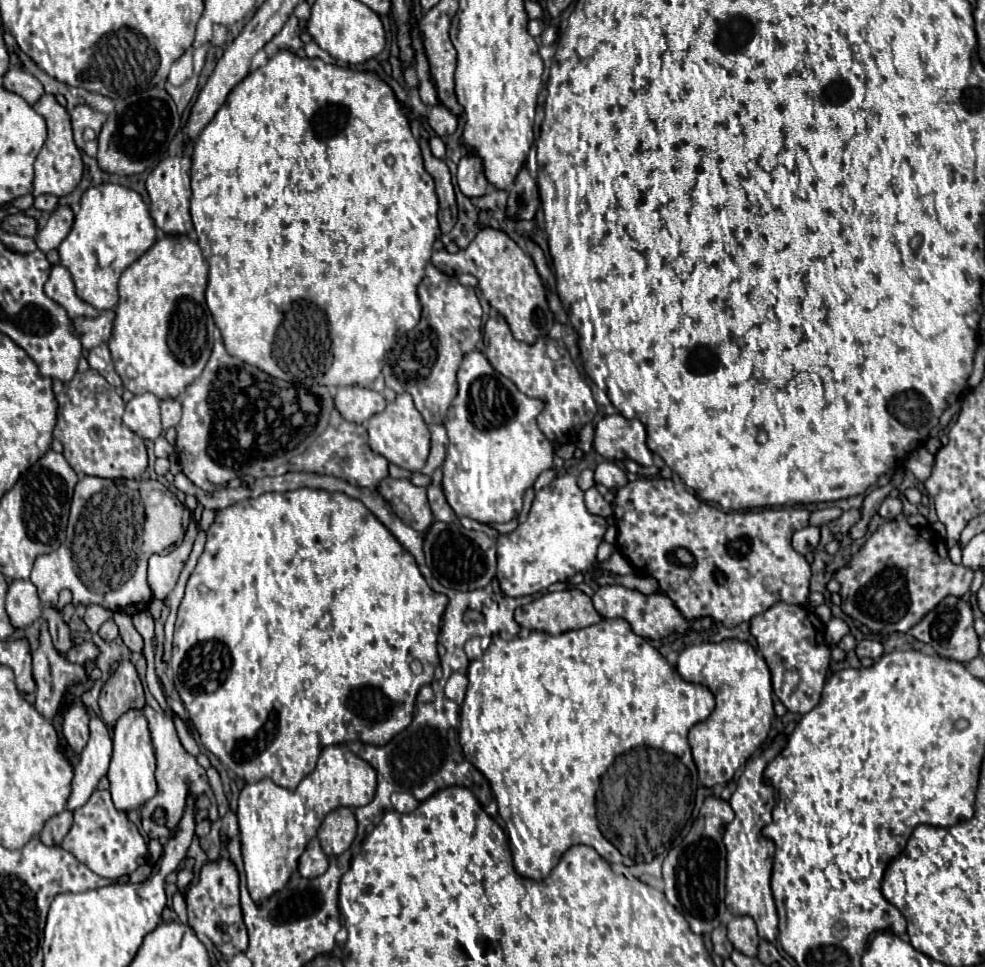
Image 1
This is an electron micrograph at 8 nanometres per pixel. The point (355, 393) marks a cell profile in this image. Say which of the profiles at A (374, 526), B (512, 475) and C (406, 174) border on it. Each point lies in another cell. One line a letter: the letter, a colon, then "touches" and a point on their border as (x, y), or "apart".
A: apart
B: apart
C: touches (356, 384)

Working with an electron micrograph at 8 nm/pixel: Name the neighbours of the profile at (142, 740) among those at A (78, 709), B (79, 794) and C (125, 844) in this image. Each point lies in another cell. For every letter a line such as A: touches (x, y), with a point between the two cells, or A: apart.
A: apart
B: touches (111, 754)
C: touches (114, 803)

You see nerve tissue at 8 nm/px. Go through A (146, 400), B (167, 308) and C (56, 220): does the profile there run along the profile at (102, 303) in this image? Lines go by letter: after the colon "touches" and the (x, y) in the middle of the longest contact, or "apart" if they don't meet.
A: apart
B: touches (126, 269)
C: touches (70, 230)

